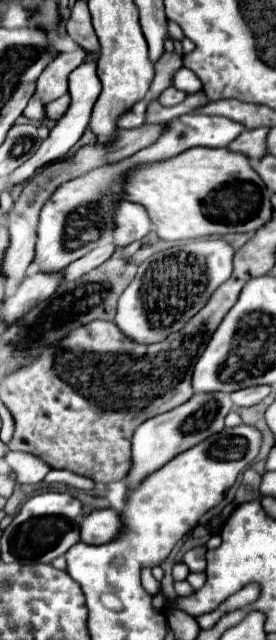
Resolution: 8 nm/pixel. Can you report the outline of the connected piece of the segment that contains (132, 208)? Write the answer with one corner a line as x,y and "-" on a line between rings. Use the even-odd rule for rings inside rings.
121,200
115,210
115,246
127,246
141,240
151,230
149,214
135,202

